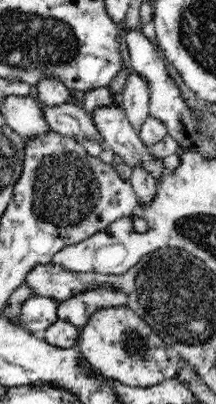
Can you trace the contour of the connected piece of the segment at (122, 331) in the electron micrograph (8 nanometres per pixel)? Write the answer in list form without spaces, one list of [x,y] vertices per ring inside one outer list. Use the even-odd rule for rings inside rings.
[[[127,305],[101,308],[91,314],[88,324],[82,326],[80,332],[76,349],[102,376],[109,376],[127,386],[147,388],[178,374],[181,356]]]

